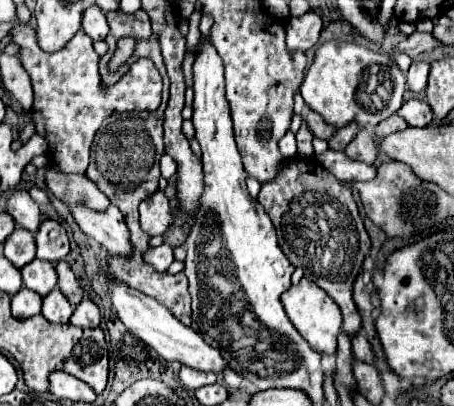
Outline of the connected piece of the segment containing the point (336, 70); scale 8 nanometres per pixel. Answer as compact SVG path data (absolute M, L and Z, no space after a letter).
M337 39L323 43L315 51L315 59L301 85L301 95L305 103L313 111L317 111L325 119L325 123L331 123L335 127L343 127L351 121L357 121L361 125L381 123L383 119L393 115L397 107L401 107L403 91L405 75L385 53Z

